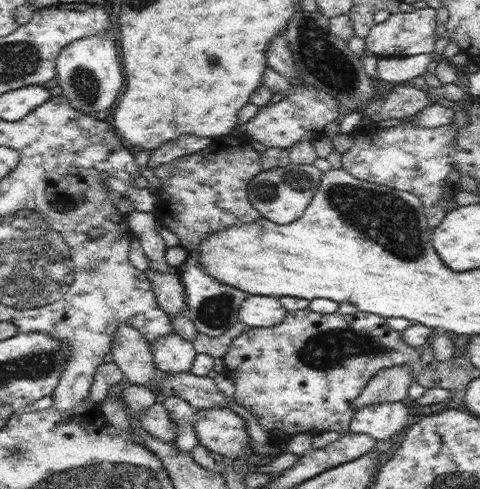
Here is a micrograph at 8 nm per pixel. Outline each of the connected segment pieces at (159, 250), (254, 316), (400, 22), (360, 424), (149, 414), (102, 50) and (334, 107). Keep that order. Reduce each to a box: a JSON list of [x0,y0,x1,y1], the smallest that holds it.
[[127,211,173,274],[239,295,286,328],[365,6,436,57],[350,401,411,441],[140,403,178,442],[55,32,124,112],[241,83,339,149]]

